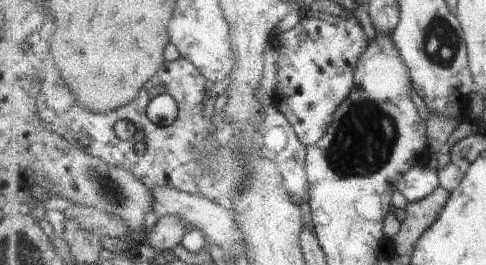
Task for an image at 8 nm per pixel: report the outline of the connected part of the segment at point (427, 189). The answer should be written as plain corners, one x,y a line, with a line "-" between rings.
418,165
409,170
397,182
397,190
407,196
410,203
428,198
440,187
439,171
424,165

